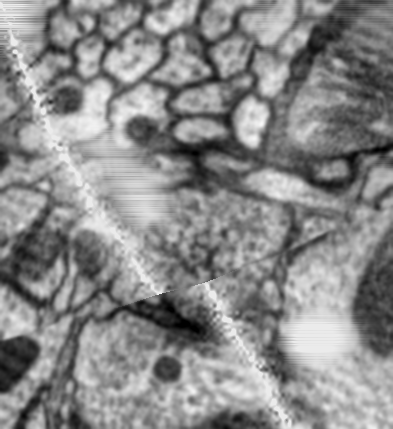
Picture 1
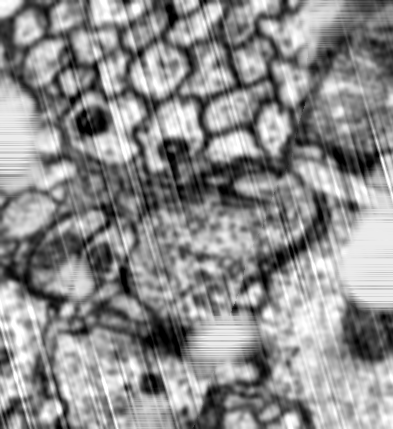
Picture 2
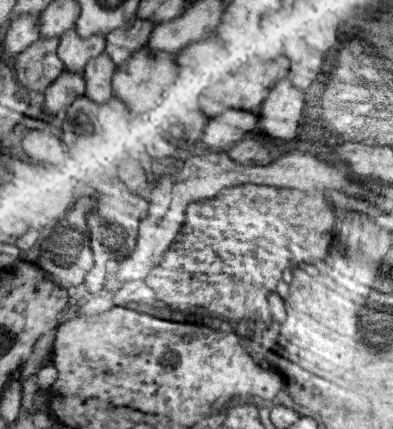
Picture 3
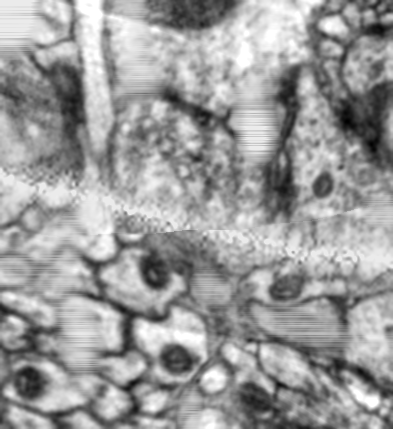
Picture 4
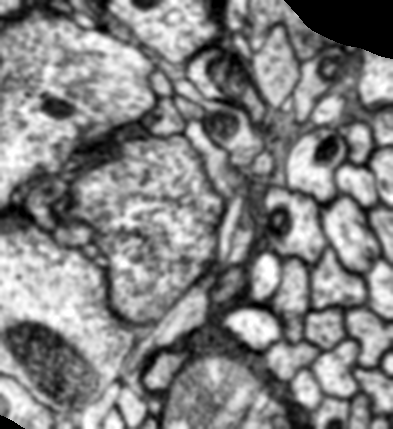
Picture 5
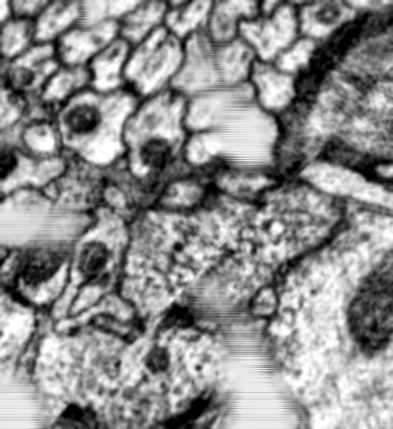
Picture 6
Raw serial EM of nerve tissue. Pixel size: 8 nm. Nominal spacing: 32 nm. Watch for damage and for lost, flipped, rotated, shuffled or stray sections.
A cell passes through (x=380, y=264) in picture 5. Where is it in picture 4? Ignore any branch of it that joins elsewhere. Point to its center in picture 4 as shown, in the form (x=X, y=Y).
(x=27, y=300)

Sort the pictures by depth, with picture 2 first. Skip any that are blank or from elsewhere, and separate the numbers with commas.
2, 4, 6, 1, 5, 3

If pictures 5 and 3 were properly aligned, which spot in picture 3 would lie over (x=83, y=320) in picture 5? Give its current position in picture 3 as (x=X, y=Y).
(x=338, y=285)

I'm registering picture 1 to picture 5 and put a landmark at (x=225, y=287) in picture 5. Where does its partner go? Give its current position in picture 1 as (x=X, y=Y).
(x=222, y=163)

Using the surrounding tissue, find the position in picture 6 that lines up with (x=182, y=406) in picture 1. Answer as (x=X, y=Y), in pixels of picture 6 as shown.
(x=168, y=396)

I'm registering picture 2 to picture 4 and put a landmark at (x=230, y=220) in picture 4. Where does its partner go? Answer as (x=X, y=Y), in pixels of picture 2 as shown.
(x=173, y=285)

